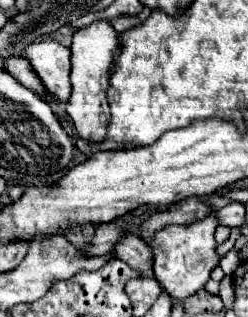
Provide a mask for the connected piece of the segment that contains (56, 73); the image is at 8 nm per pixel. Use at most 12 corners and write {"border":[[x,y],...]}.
{"border":[[55,40],[23,54],[49,94],[69,100],[71,52]]}

